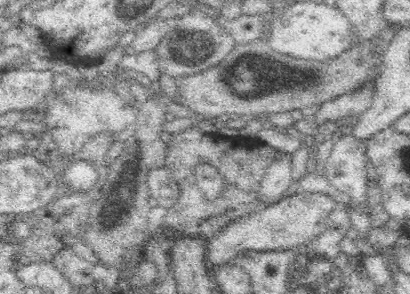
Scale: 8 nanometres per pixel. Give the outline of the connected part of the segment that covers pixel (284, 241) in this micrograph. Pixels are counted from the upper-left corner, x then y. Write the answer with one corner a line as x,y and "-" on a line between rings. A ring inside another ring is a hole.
305,191
283,197
275,204
264,205
218,231
217,237
209,241
209,247
206,246
207,264
213,269
227,262
234,262
238,253
247,250
258,252
286,250
311,241
325,229
327,218
337,207
339,203
329,194

